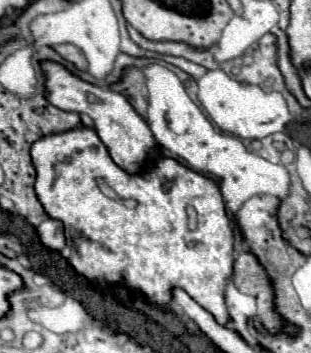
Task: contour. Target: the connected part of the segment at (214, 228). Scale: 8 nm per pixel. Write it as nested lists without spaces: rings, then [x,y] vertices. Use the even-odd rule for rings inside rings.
[[[75,128],[37,140],[31,146],[31,158],[37,170],[37,198],[49,218],[63,222],[65,238],[73,252],[69,264],[79,276],[87,278],[99,288],[115,288],[107,284],[123,284],[123,288],[127,288],[133,298],[143,300],[145,304],[153,304],[161,310],[171,310],[173,288],[183,288],[197,304],[211,312],[219,324],[225,326],[229,322],[229,312],[225,306],[225,286],[233,276],[235,238],[229,228],[231,220],[225,214],[225,202],[221,198],[219,186],[213,180],[165,156],[159,160],[159,164],[155,162],[153,168],[145,174],[127,174],[111,160],[105,144],[99,140],[95,130],[89,128]],[[99,178],[105,180],[105,184],[113,188],[121,200],[133,200],[135,204],[123,206],[119,200],[111,200],[101,194],[97,186]],[[187,206],[193,206],[197,212],[195,230],[189,230]],[[73,232],[79,232],[83,238],[95,244],[83,244],[75,248]]]

